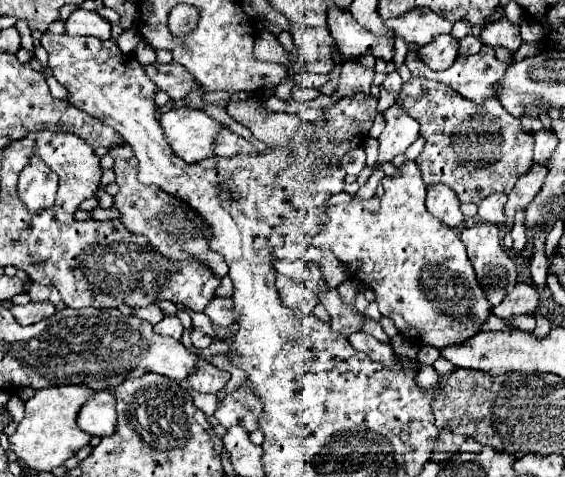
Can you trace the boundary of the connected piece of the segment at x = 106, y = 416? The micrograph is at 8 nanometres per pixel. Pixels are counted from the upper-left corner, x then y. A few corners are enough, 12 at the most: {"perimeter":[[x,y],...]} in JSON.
{"perimeter":[[94,393],[78,413],[78,427],[90,435],[112,435],[116,401]]}

